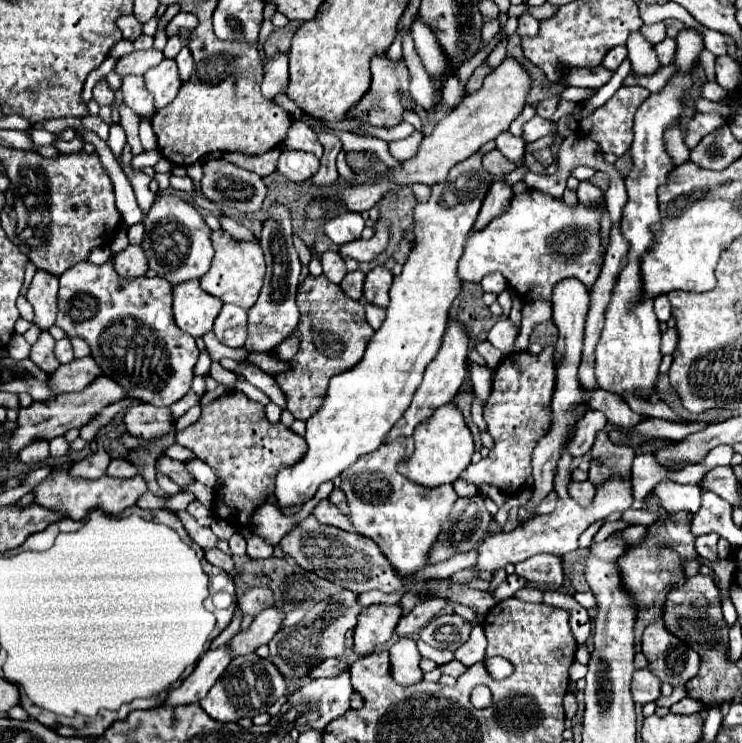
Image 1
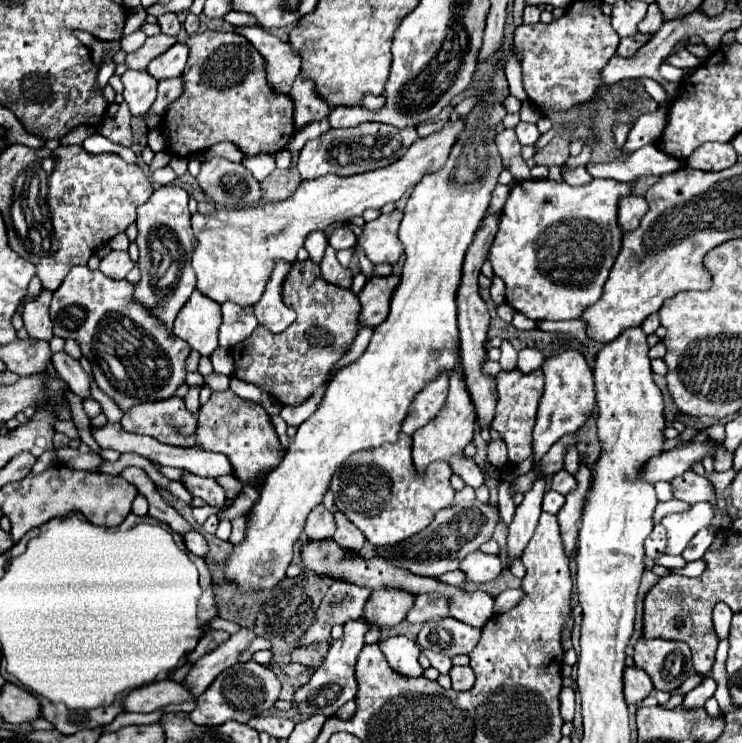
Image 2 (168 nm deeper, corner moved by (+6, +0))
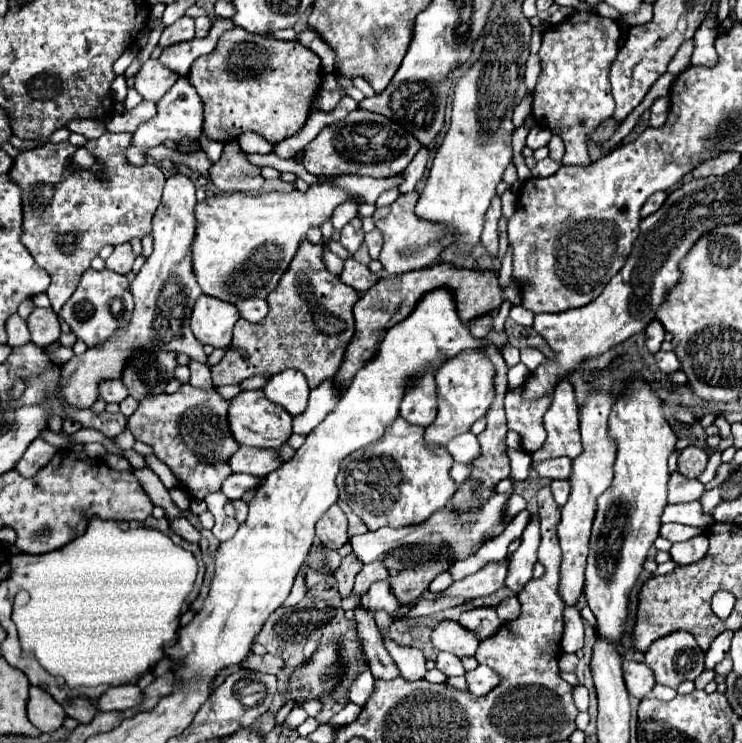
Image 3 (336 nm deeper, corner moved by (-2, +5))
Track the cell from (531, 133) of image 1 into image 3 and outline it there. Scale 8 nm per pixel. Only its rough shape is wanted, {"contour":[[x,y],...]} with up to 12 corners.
{"contour":[[536,125],[530,129],[526,145],[538,149],[548,145],[550,129]]}

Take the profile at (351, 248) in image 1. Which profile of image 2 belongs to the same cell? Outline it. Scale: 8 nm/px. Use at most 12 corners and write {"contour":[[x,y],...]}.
{"contour":[[402,212],[364,224],[358,244],[372,264],[394,266]]}

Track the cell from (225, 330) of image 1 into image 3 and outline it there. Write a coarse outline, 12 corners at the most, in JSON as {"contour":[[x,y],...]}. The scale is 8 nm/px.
{"contour":[[244,299],[236,307],[250,323],[262,321],[268,313],[264,299]]}

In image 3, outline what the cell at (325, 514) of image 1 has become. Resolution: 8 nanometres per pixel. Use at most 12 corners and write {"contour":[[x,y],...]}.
{"contour":[[332,505],[316,523],[316,535],[328,549],[348,541],[348,521]]}

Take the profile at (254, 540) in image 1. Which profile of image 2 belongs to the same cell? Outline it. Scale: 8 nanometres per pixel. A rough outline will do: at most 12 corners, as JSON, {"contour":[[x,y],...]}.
{"contour":[[246,518],[232,520],[232,544],[240,544],[246,532]]}

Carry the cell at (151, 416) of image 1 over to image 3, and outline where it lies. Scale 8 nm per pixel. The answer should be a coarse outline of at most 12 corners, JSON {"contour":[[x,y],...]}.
{"contour":[[186,383],[130,417],[136,441],[202,499],[238,443],[228,401]]}

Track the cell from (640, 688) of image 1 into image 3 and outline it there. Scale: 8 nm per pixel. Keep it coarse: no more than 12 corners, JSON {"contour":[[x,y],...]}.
{"contour":[[624,659],[628,693],[644,699],[656,685],[646,663]]}

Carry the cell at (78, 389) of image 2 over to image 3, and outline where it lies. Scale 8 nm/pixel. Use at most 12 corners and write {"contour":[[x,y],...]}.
{"contour":[[118,379],[100,381],[98,391],[106,403],[120,403],[128,391]]}

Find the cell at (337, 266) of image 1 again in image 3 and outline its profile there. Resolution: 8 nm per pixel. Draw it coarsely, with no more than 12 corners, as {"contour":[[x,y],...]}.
{"contour":[[344,261],[340,279],[364,293],[378,281],[366,265]]}

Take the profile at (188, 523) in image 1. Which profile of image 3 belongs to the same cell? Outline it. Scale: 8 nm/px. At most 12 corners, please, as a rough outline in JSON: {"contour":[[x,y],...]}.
{"contour":[[136,469],[142,489],[168,519],[182,517],[152,469]]}

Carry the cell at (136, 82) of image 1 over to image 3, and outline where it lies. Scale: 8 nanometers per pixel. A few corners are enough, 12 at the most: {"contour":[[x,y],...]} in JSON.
{"contour":[[148,59],[134,77],[134,89],[160,101],[178,81],[158,59]]}

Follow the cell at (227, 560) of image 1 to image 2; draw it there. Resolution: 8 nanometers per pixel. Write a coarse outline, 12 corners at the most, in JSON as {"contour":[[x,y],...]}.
{"contour":[[186,532],[184,546],[196,556],[208,554],[202,534]]}

